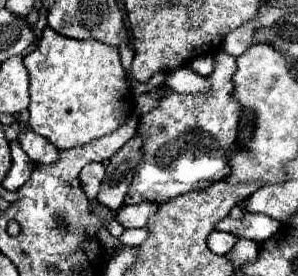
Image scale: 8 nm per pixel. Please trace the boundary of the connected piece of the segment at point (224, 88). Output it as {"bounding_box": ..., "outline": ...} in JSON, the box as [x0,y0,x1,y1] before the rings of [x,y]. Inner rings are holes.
{"bounding_box":[117,51,241,229],"outline":[[[219,51],[215,55],[215,71],[209,75],[213,85],[211,93],[169,93],[153,111],[141,117],[139,135],[147,139],[143,145],[145,155],[129,185],[127,205],[123,205],[117,215],[117,221],[125,229],[145,227],[147,219],[159,209],[159,203],[193,189],[205,189],[229,175],[227,149],[231,151],[237,143],[237,123],[241,115],[241,105],[231,97],[233,73],[235,57]]]}

